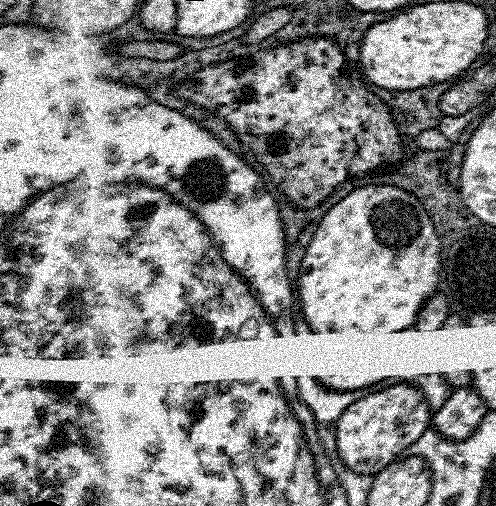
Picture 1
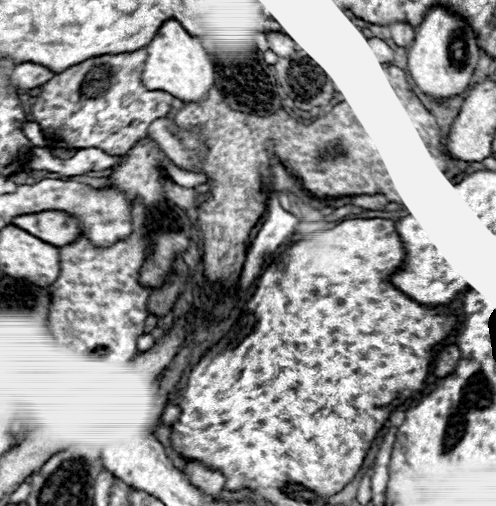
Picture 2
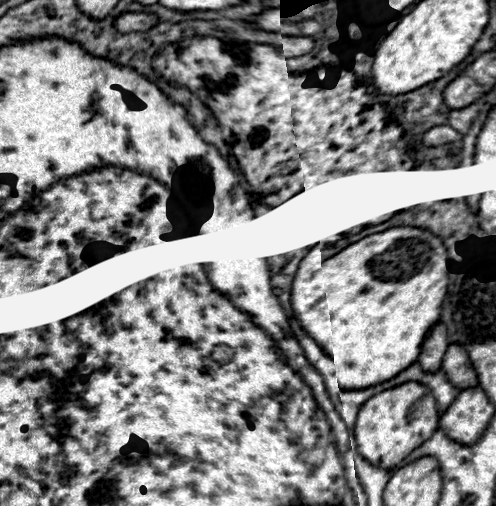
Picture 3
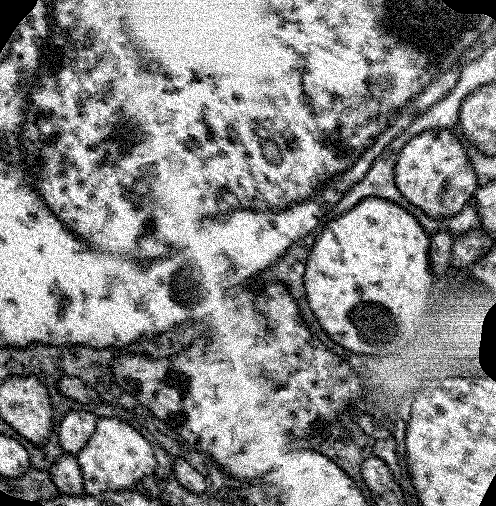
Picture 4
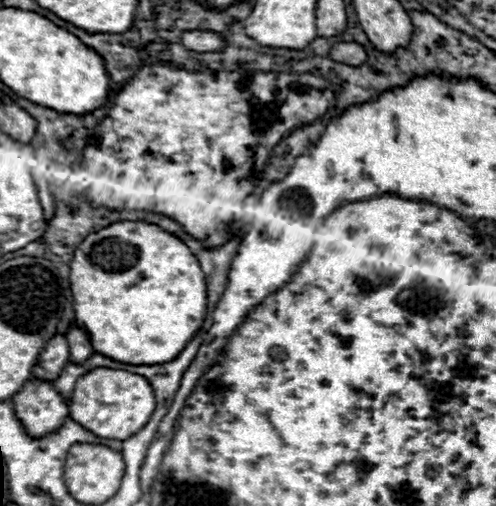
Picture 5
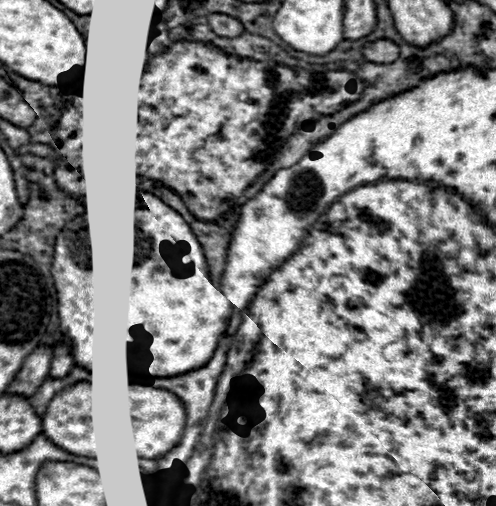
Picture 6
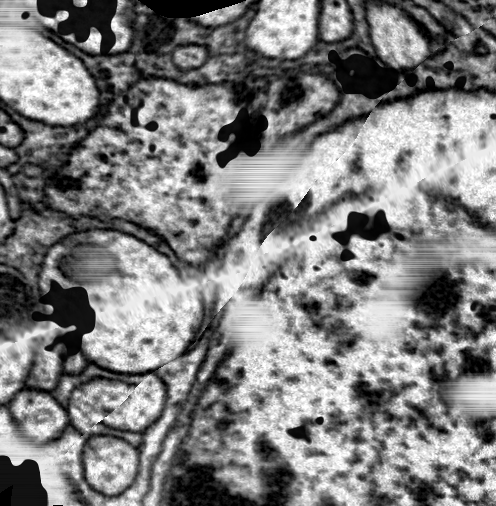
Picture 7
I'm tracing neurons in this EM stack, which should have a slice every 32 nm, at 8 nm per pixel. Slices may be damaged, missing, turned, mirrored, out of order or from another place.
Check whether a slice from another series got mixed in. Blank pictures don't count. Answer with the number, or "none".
2

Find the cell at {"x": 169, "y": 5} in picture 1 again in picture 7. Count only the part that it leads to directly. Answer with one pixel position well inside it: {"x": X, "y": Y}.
{"x": 336, "y": 23}

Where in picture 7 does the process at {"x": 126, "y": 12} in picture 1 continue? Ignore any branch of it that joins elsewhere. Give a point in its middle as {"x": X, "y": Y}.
{"x": 398, "y": 40}

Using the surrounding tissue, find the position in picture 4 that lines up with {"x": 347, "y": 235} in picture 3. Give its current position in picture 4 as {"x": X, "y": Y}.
{"x": 314, "y": 340}

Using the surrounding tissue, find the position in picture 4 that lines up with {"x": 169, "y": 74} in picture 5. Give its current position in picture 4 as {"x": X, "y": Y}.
{"x": 232, "y": 464}

